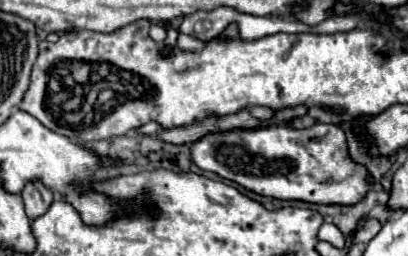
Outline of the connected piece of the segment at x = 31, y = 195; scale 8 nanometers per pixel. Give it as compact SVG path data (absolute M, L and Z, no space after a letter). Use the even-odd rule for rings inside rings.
M34 181L24 187L22 199L26 205L26 215L30 219L38 219L50 209L50 205L54 201L54 193L50 189L46 189L40 181Z

